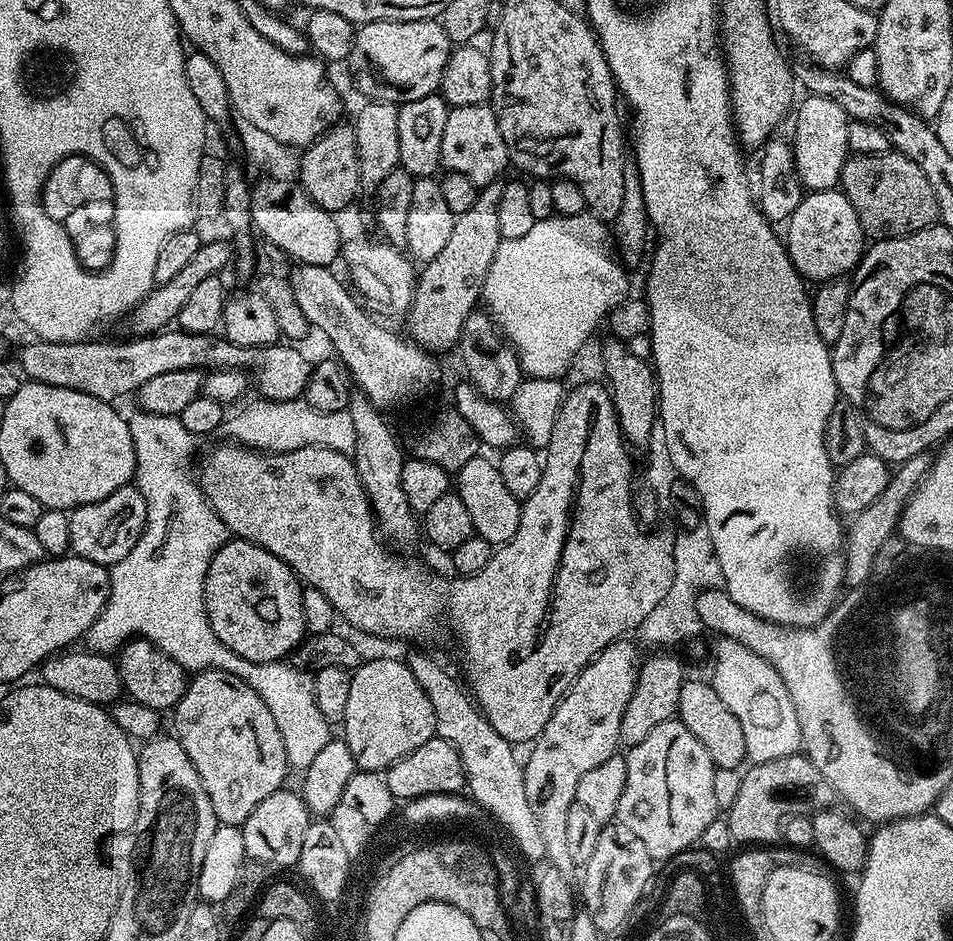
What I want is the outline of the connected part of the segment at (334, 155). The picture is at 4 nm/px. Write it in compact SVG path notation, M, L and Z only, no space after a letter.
M341 122L329 128L299 153L298 182L309 198L327 212L335 214L357 203L356 195L361 195L362 189L358 174L356 129L351 123Z

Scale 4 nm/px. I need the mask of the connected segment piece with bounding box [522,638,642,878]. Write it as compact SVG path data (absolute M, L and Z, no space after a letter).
M628 638L615 640L613 644L603 648L576 675L576 681L560 699L556 712L550 714L550 722L546 722L542 734L538 734L538 738L533 740L527 749L528 761L525 759L522 764L526 782L526 799L530 801L530 810L534 810L538 831L542 833L542 846L547 863L552 863L551 867L567 878L572 876L574 865L568 849L566 817L570 806L576 803L578 778L582 778L582 774L586 774L589 770L594 770L594 766L606 762L606 758L617 755L621 747L622 714L626 714L626 702L630 702L630 694L634 694L634 686L642 663L642 655L640 656L639 650L630 641L631 639Z

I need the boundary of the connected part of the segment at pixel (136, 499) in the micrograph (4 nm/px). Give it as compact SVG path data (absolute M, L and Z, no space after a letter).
M135 486L114 490L114 494L110 494L110 498L102 498L102 502L90 502L81 508L71 509L71 551L82 558L90 558L90 562L114 565L134 550L144 532L147 513L146 498L142 498L140 489Z

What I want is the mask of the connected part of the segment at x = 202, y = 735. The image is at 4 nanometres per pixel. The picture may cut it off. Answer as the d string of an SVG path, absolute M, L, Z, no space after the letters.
M213 668L195 673L171 716L172 724L176 727L174 735L180 741L182 750L186 750L194 770L198 770L198 778L221 825L242 826L246 818L254 814L258 802L266 802L270 794L285 787L284 779L290 773L290 765L286 758L286 746L282 746L282 734L278 734L278 726L270 710L266 710L266 702L262 702L262 698L258 698L258 694L254 694L254 690L250 690L242 678L234 678L234 674Z

